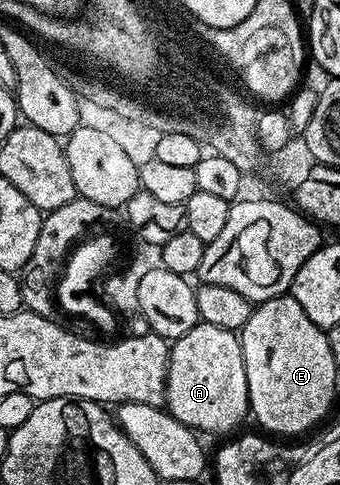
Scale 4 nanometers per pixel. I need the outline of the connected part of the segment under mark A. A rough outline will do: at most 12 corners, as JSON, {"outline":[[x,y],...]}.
{"outline":[[236,331],[172,341],[164,407],[198,433],[250,415]]}

